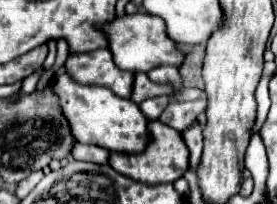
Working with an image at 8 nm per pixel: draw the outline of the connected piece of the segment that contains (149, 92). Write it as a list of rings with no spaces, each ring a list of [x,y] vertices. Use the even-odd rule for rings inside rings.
[[[136,74],[134,90],[132,90],[132,102],[140,104],[142,100],[156,98],[156,96],[170,96],[172,86],[170,84],[156,84],[146,74]]]

